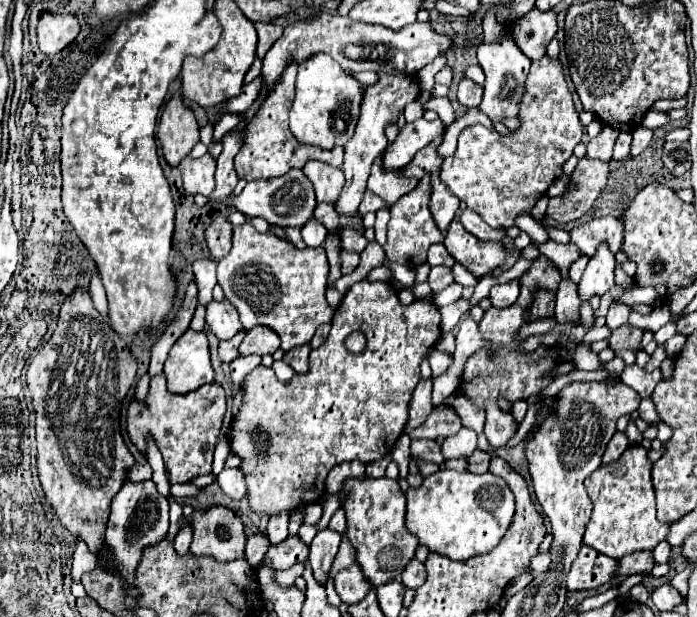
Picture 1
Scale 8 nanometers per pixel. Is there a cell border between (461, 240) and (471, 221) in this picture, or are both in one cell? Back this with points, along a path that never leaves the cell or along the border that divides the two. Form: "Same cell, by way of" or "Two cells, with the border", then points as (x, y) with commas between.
Two cells, with the border (457, 218), (460, 221), (460, 224), (463, 224), (463, 227), (467, 229), (469, 233), (472, 233), (476, 238), (479, 238), (484, 242), (502, 243)

